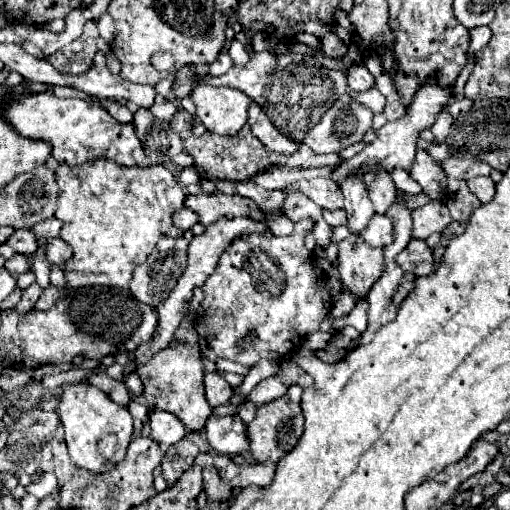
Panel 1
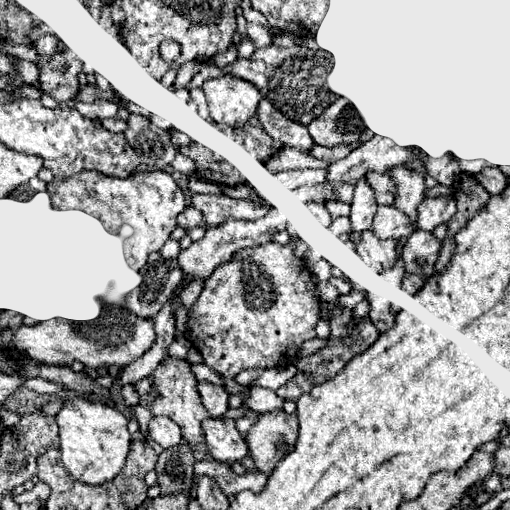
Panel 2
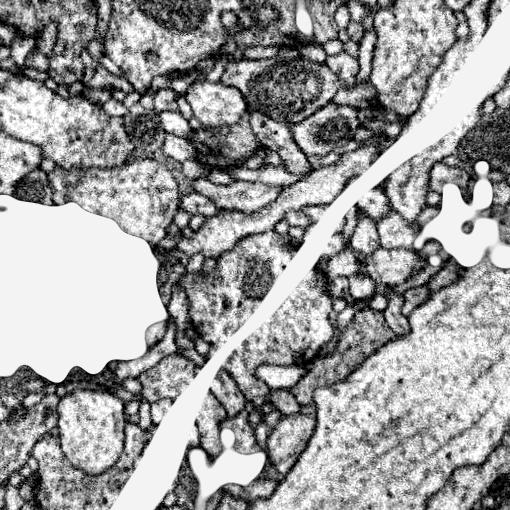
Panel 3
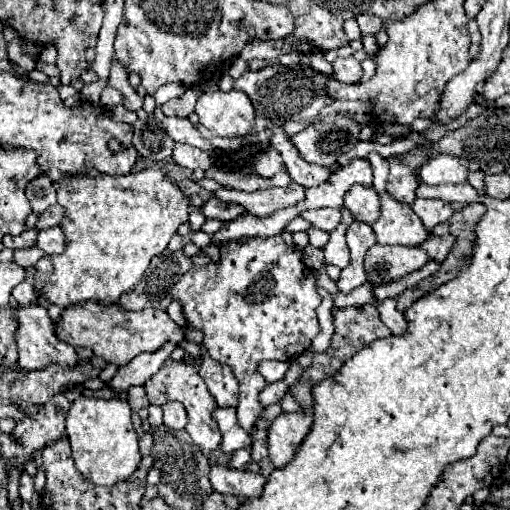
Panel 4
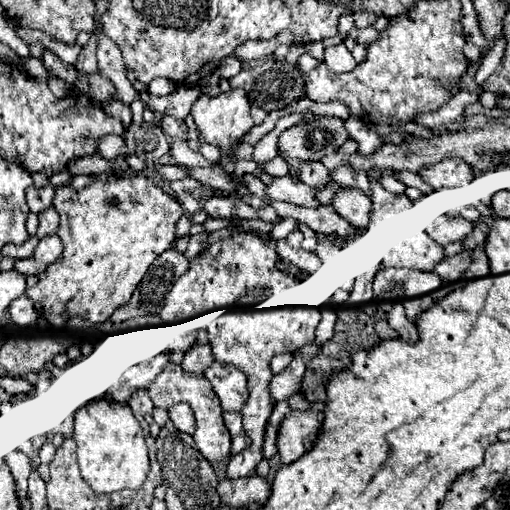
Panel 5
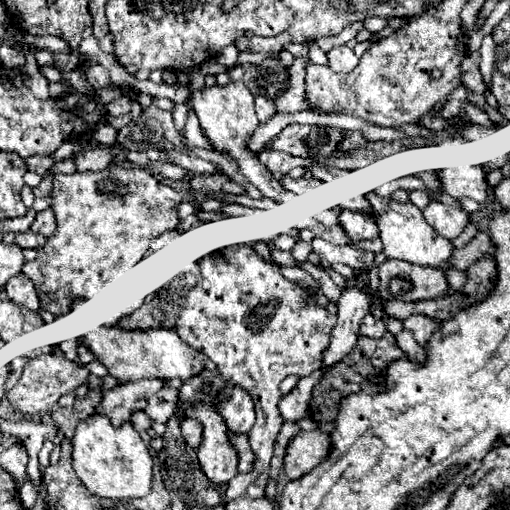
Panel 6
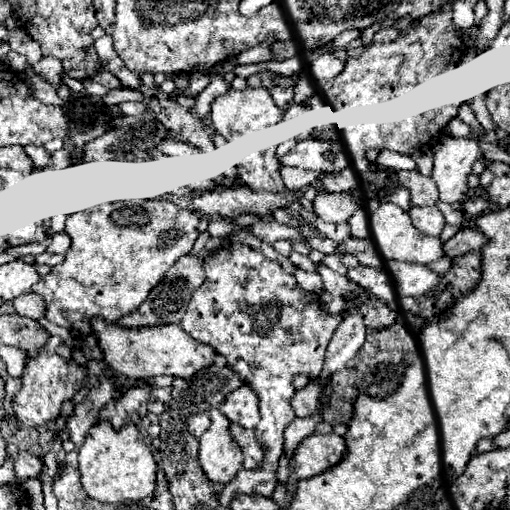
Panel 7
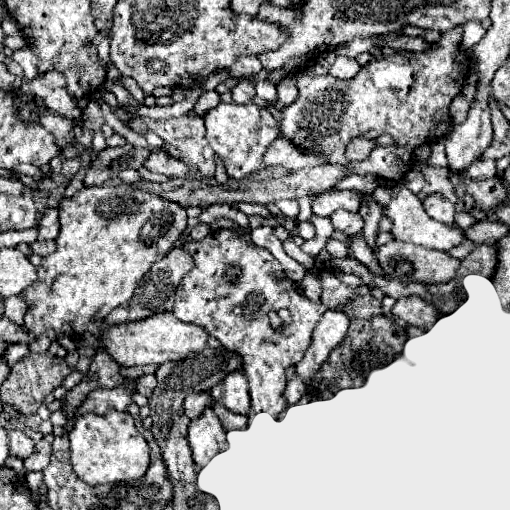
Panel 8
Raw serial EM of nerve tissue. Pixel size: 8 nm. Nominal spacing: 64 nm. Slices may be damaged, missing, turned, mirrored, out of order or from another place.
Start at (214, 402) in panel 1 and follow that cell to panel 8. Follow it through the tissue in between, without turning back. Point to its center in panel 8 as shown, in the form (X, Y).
(234, 392)

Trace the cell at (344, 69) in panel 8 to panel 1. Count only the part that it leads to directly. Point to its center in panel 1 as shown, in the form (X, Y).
(360, 79)

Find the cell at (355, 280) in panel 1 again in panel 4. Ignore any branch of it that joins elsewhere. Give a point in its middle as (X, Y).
(393, 262)

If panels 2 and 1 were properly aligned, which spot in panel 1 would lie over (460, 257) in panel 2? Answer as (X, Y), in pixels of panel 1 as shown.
(457, 261)

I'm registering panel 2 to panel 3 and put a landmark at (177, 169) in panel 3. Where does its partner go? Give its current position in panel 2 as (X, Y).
(185, 182)

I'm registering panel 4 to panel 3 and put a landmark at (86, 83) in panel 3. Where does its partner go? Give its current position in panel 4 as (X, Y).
(92, 88)

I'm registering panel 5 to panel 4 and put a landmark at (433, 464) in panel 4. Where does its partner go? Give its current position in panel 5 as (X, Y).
(440, 470)

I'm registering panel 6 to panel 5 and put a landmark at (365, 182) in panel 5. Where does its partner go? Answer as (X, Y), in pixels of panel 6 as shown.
(376, 194)

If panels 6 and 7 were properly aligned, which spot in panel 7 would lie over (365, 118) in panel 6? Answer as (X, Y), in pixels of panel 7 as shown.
(356, 140)

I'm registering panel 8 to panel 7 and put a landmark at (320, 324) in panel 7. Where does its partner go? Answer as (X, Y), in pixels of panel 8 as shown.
(305, 310)

